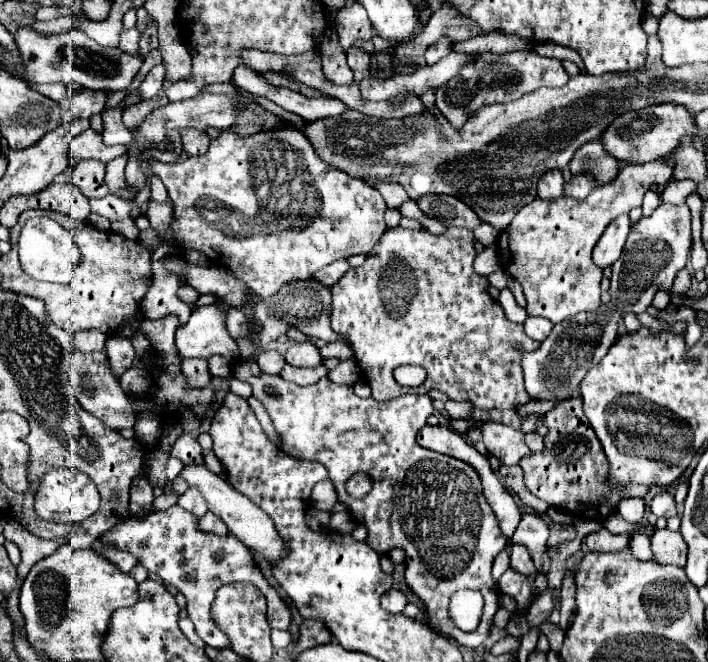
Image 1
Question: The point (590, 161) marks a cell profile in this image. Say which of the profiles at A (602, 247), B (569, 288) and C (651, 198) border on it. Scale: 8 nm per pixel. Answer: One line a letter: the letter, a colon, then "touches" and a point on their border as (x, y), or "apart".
A: apart
B: touches (613, 178)
C: apart

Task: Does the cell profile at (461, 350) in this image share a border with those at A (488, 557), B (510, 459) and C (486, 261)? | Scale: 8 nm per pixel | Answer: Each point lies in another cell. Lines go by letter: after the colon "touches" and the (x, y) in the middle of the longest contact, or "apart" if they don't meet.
A: touches (398, 395)
B: touches (500, 423)
C: touches (476, 269)

